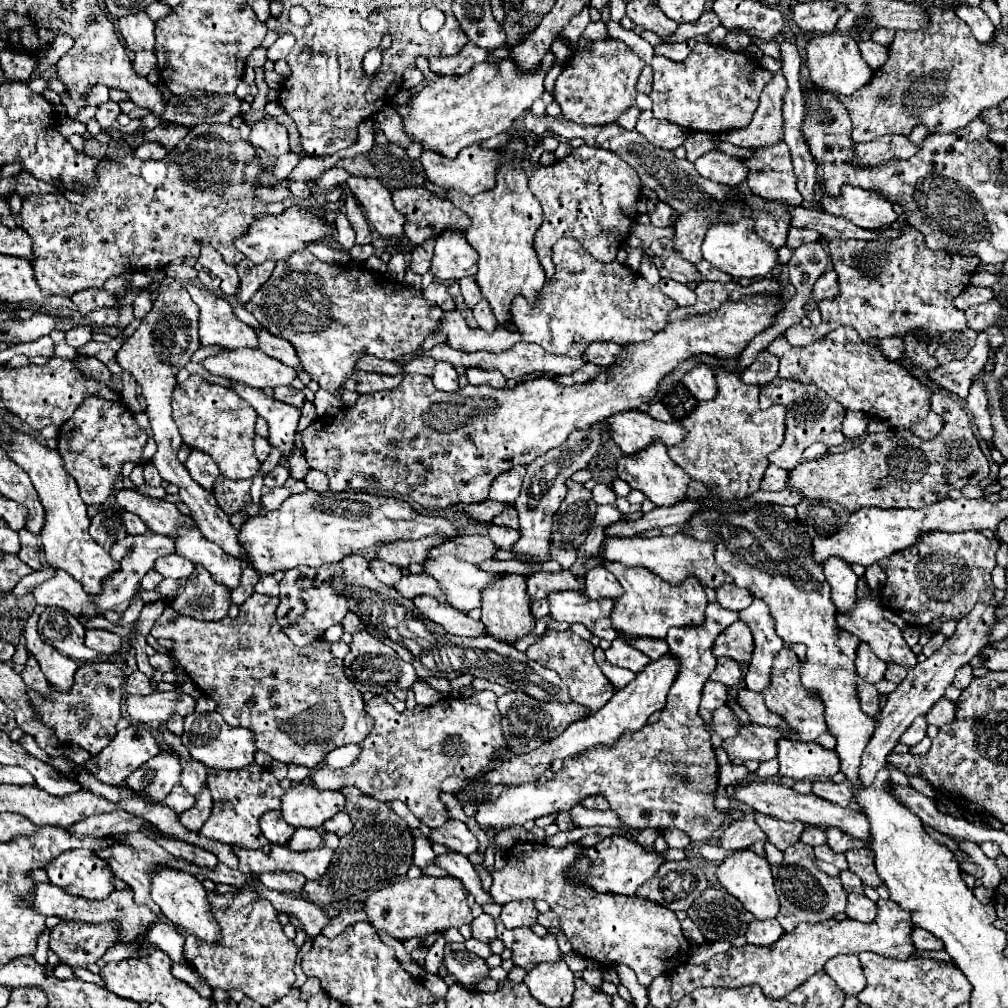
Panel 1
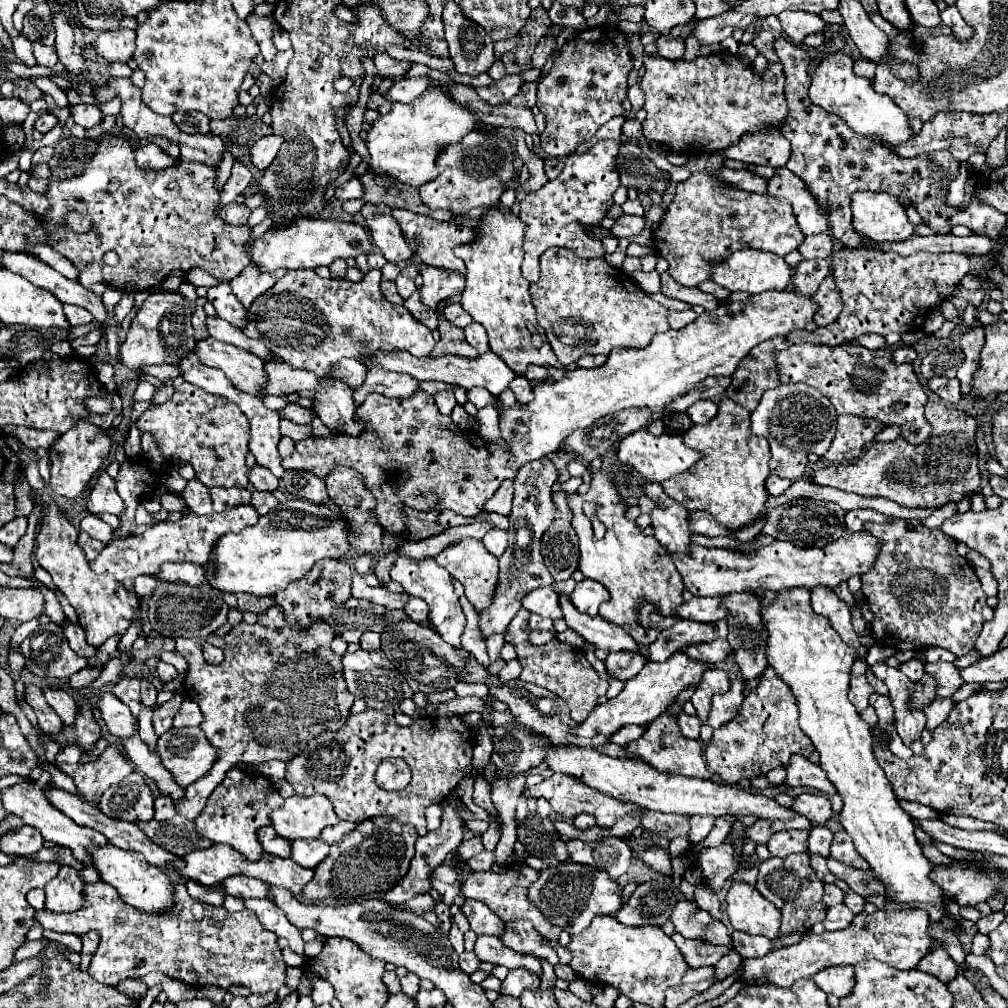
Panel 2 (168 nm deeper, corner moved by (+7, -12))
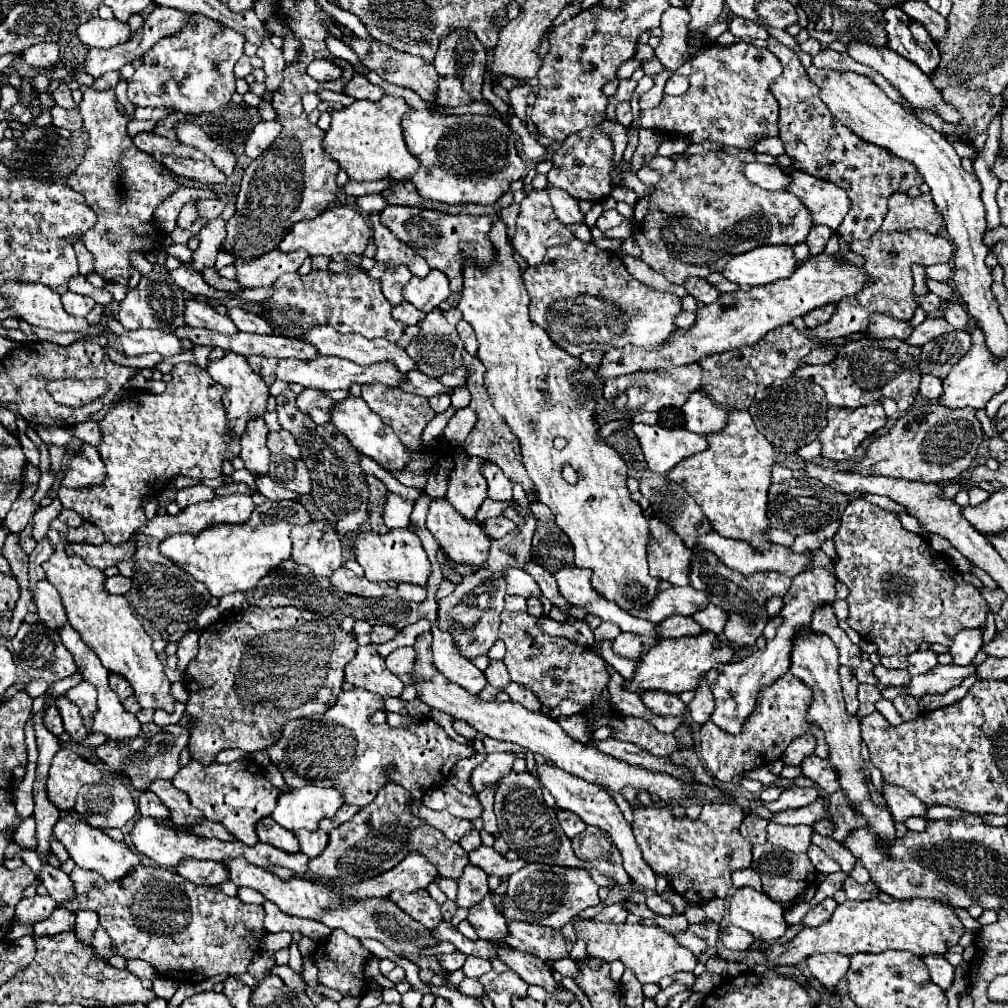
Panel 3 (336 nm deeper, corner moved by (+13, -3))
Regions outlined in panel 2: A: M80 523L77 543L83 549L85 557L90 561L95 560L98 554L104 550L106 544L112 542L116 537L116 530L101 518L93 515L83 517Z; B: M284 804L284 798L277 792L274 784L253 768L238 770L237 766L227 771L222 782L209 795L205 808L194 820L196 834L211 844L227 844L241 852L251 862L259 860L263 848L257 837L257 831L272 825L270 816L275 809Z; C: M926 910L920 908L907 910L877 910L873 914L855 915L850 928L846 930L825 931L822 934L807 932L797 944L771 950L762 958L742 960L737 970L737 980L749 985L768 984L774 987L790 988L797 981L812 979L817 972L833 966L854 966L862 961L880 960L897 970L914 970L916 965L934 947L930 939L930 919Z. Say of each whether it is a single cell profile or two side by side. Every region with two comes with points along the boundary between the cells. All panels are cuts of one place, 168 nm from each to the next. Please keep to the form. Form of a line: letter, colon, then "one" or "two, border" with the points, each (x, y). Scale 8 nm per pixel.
A: two, border (80, 531), (86, 531), (105, 544)
B: one
C: one

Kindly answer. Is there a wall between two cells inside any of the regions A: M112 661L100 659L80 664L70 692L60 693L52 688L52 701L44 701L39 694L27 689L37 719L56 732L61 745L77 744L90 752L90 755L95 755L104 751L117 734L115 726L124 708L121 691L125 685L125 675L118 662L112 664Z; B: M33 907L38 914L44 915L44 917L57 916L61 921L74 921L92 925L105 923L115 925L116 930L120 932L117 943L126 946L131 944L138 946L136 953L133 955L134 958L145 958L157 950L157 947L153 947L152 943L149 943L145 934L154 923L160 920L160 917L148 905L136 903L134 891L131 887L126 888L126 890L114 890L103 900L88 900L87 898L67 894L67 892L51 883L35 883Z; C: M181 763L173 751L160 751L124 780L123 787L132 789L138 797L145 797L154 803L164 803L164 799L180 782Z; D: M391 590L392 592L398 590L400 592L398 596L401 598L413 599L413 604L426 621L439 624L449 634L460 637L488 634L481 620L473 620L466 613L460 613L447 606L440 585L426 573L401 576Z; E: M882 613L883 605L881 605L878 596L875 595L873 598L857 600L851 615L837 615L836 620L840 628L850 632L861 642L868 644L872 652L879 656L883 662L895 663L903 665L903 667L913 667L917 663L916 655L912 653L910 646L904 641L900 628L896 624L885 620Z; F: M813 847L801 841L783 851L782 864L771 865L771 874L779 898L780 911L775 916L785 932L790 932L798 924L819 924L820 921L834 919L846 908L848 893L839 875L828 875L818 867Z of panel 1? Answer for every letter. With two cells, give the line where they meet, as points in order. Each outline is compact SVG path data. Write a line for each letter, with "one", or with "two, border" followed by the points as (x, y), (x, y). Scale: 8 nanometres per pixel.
A: one
B: one
C: one
D: two, border (413, 599), (417, 595), (428, 594), (444, 603)
E: one
F: one

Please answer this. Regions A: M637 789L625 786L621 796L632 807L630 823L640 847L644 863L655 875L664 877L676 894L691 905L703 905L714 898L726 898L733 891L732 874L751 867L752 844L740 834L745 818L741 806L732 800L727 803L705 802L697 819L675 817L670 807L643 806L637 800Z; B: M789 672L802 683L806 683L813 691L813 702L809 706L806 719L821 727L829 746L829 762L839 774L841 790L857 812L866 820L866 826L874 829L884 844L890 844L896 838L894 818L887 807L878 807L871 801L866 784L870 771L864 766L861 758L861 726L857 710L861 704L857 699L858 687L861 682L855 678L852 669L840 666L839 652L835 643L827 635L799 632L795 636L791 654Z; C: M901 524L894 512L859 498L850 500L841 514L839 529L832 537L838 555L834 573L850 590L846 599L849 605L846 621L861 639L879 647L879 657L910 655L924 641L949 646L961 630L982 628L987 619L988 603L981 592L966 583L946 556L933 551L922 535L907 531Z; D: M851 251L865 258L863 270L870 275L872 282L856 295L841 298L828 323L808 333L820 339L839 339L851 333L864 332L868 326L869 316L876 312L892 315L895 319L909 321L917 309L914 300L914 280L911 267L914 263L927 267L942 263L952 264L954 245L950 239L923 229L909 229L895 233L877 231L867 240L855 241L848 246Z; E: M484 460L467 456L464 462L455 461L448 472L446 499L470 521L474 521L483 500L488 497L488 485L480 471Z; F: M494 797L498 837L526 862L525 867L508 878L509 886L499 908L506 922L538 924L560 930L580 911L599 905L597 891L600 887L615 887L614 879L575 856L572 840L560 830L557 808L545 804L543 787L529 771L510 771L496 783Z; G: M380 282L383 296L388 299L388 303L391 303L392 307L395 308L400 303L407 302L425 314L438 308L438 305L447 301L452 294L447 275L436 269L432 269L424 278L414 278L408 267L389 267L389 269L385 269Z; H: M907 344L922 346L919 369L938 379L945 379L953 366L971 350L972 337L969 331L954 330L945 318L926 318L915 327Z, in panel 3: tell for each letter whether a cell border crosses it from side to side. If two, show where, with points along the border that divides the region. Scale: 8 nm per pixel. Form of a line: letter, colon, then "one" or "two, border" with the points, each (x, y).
A: one
B: two, border (839, 665), (837, 672), (845, 709), (848, 713), (855, 715)
C: one
D: one
E: one
F: two, border (526, 864), (529, 862), (539, 862), (543, 865), (582, 869), (599, 887)
G: two, border (413, 278), (402, 288), (401, 295), (404, 301)
H: two, border (954, 331), (940, 334), (921, 345)

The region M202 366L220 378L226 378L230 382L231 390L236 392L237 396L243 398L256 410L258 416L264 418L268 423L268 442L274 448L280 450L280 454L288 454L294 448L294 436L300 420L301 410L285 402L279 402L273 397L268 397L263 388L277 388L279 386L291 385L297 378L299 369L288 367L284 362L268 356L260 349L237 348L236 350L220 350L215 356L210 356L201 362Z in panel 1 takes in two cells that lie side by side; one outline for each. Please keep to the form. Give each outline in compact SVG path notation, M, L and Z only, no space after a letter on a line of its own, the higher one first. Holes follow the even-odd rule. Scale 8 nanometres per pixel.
M237 348L236 350L220 350L215 356L210 356L201 362L202 366L213 374L220 378L226 378L226 380L233 380L237 383L242 383L248 387L254 388L277 388L279 386L291 385L293 380L297 378L299 369L288 367L284 362L268 356L268 354L262 352L260 349L251 348Z
M233 380L229 382L231 390L246 400L258 416L268 423L269 444L280 450L280 454L288 454L295 446L294 436L297 433L301 410L268 397L260 388L248 387Z

